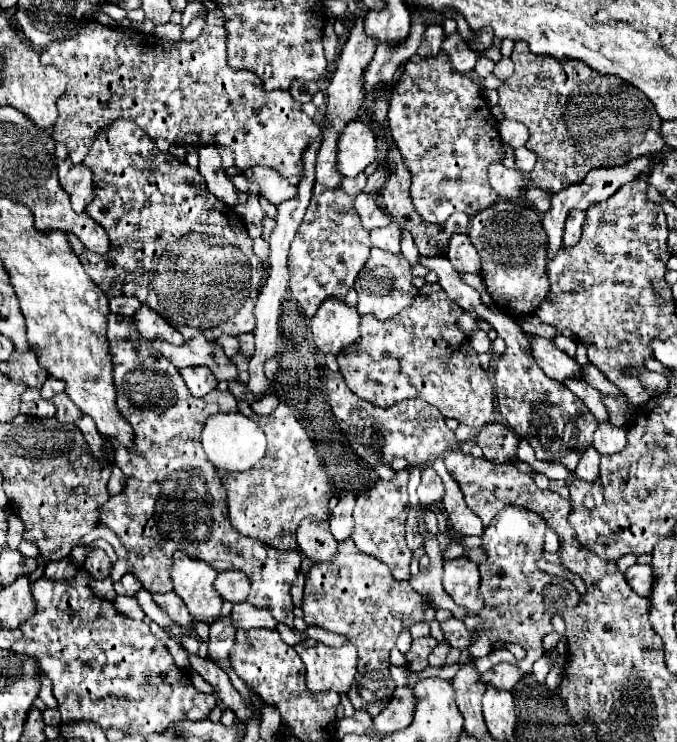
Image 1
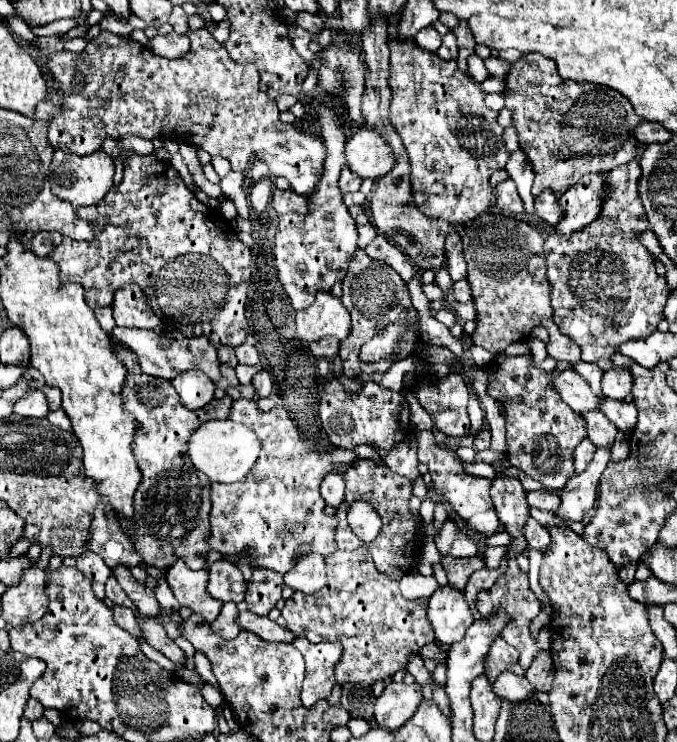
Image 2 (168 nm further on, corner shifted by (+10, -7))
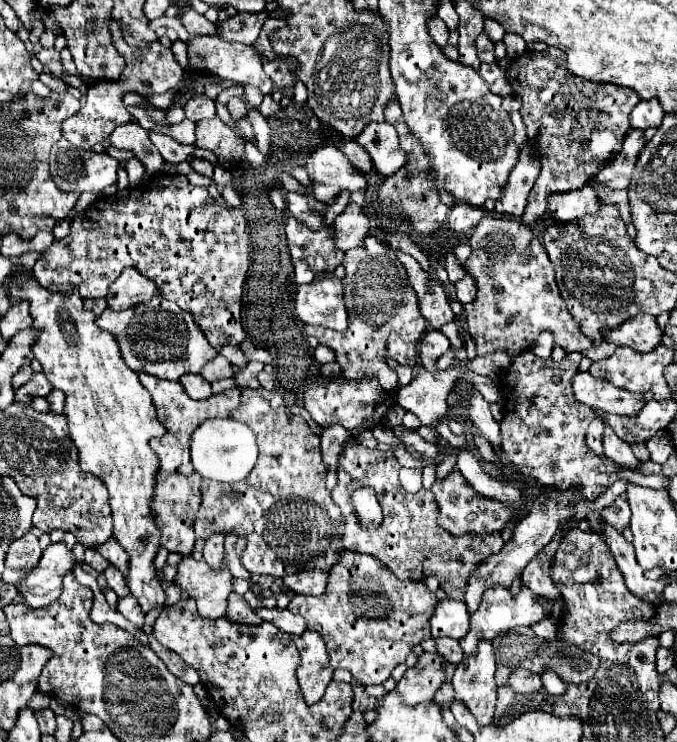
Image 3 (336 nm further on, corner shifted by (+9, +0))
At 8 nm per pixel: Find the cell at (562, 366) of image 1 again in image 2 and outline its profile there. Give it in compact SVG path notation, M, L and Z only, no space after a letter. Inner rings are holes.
M574 369L562 371L562 375L558 375L554 379L554 387L558 387L558 393L562 395L562 401L568 403L578 413L600 409L602 399L592 393L588 381L584 377L580 377Z

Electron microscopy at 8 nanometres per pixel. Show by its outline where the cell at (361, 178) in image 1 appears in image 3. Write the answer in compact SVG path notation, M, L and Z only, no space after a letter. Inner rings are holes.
M347 142L345 146L343 146L343 154L349 158L349 162L355 166L355 168L359 168L359 172L363 172L363 174L369 174L371 170L373 170L373 164L371 164L371 158L367 156L367 152L357 144L357 142Z

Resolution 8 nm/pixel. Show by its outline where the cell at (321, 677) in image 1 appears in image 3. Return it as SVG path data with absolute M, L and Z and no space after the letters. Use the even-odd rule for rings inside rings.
M305 630L295 644L301 652L301 664L297 668L297 680L307 704L315 704L327 684L333 680L333 668L327 656L327 644L319 632Z

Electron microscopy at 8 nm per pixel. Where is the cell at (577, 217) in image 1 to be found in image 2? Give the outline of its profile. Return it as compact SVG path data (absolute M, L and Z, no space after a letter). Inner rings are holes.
M584 175L560 197L564 219L558 223L556 231L560 235L572 235L574 231L590 225L600 215L606 191L608 185L604 183L604 175Z

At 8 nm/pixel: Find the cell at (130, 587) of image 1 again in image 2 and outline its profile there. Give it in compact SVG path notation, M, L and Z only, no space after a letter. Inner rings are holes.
M110 577L110 579L106 581L106 597L108 597L112 603L116 603L116 605L134 609L134 603L132 603L130 597L122 591L122 587L118 587L118 581L116 581L114 577Z

